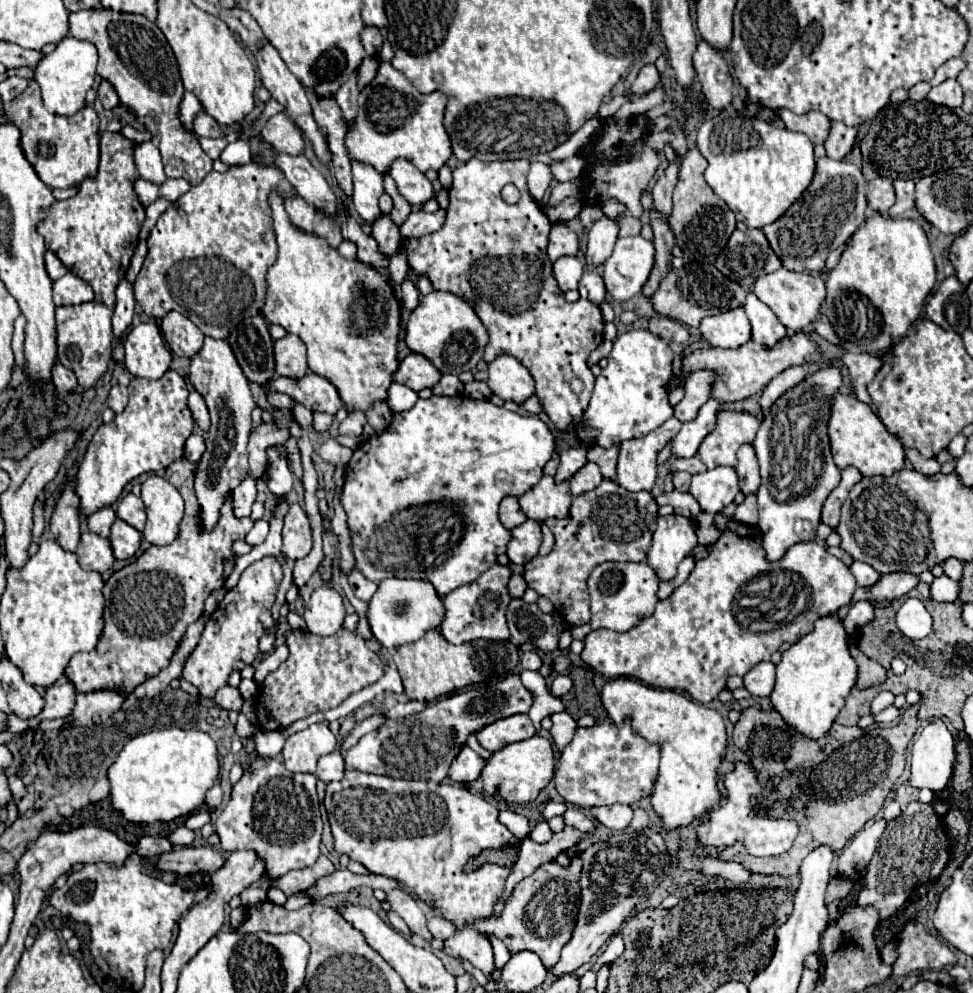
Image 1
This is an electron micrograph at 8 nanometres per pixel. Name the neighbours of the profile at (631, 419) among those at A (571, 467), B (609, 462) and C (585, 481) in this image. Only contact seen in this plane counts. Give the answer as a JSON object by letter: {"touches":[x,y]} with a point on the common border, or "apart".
{"A":{"touches":[588,441]},"B":{"touches":[604,446]},"C":"apart"}

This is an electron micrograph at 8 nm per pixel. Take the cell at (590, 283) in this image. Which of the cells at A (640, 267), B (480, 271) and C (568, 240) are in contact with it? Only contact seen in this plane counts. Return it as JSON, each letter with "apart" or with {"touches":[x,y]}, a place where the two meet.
{"A":{"touches":[604,283]},"B":{"touches":[591,300]},"C":"apart"}

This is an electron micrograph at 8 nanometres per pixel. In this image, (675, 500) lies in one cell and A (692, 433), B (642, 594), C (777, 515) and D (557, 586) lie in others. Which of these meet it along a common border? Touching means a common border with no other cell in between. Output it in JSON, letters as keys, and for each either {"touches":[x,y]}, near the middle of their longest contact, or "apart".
{"A":"apart","B":"apart","C":"apart","D":{"touches":[655,501]}}

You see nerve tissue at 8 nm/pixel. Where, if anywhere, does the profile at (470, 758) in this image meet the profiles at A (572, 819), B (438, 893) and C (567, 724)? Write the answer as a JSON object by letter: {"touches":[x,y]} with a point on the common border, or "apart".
{"A":"apart","B":{"touches":[458,783]},"C":"apart"}

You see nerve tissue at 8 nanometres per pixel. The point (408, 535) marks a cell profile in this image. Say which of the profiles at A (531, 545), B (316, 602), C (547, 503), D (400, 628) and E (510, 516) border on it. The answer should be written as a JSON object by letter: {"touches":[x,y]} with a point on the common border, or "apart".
{"A":{"touches":[509,541]},"B":"apart","C":{"touches":[531,487]},"D":{"touches":[416,579]},"E":{"touches":[498,511]}}

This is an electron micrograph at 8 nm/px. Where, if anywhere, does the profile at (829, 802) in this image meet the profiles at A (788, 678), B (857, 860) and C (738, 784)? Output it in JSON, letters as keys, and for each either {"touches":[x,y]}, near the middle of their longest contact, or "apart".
{"A":{"touches":[797,731]},"B":{"touches":[851,839]},"C":{"touches":[767,814]}}

